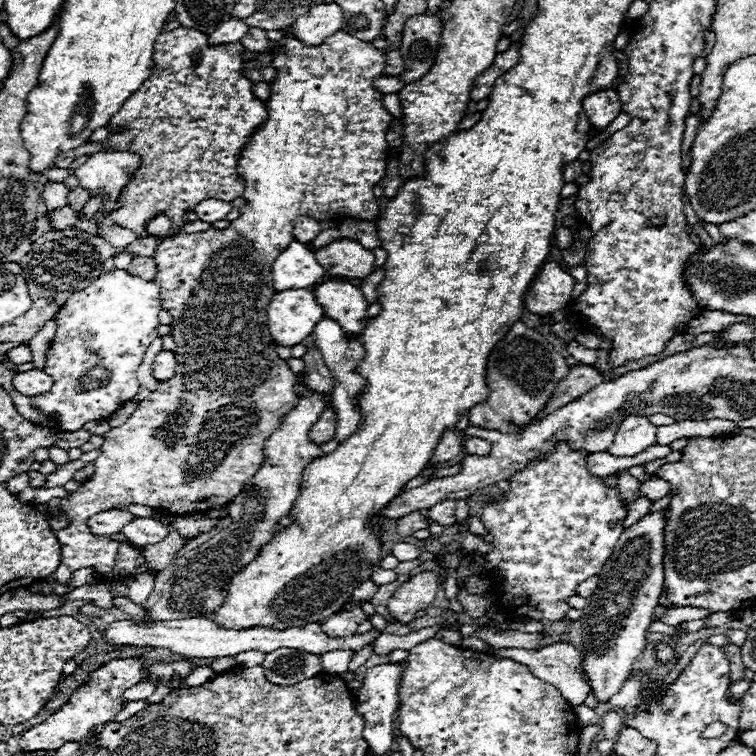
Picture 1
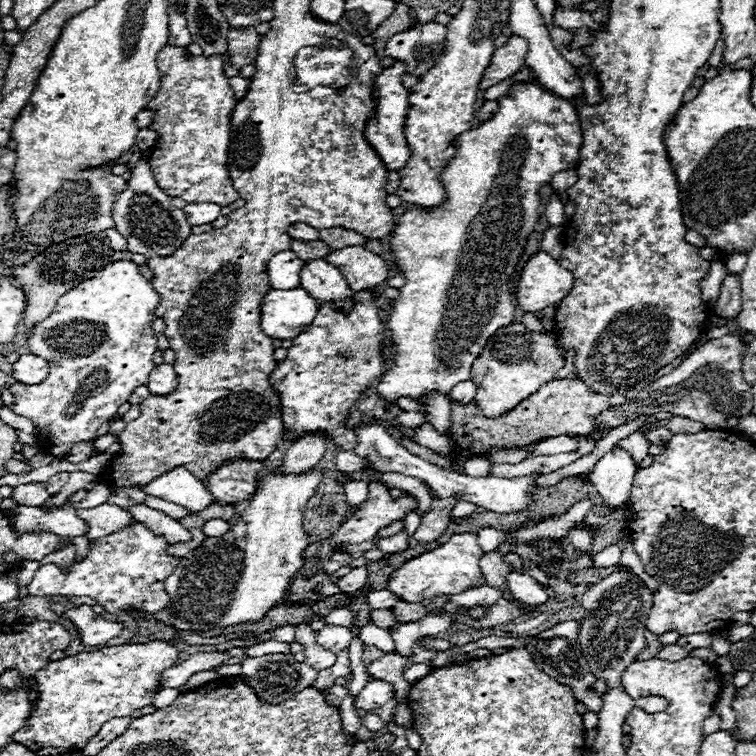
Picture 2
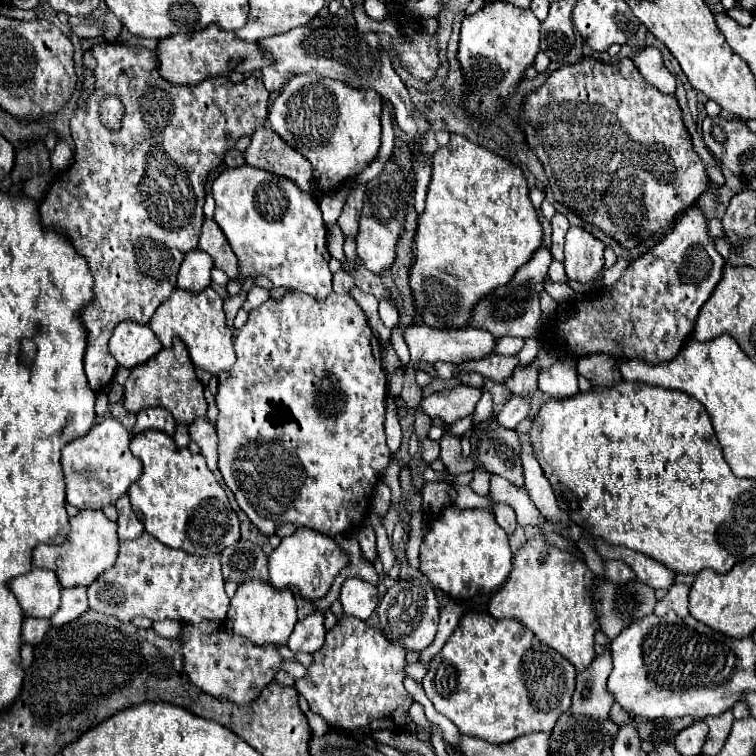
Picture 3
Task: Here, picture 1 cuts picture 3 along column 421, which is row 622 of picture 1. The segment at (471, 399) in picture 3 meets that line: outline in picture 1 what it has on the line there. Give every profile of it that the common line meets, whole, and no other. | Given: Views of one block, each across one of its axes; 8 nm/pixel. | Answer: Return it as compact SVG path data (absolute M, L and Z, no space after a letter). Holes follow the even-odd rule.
M424 570L398 586L394 596L388 600L388 610L392 612L392 618L400 620L402 624L408 624L414 620L414 614L418 610L426 610L434 602L436 592L438 576Z

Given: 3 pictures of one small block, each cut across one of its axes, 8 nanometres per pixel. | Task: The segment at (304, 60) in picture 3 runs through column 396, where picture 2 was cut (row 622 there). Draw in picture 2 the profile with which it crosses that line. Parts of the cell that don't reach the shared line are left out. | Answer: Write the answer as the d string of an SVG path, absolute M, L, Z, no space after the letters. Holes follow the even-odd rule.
M90 606L72 608L64 616L70 618L76 624L84 646L106 644L108 640L120 636L122 630L124 630L124 622L122 620L106 620L106 618L94 614L94 610Z

